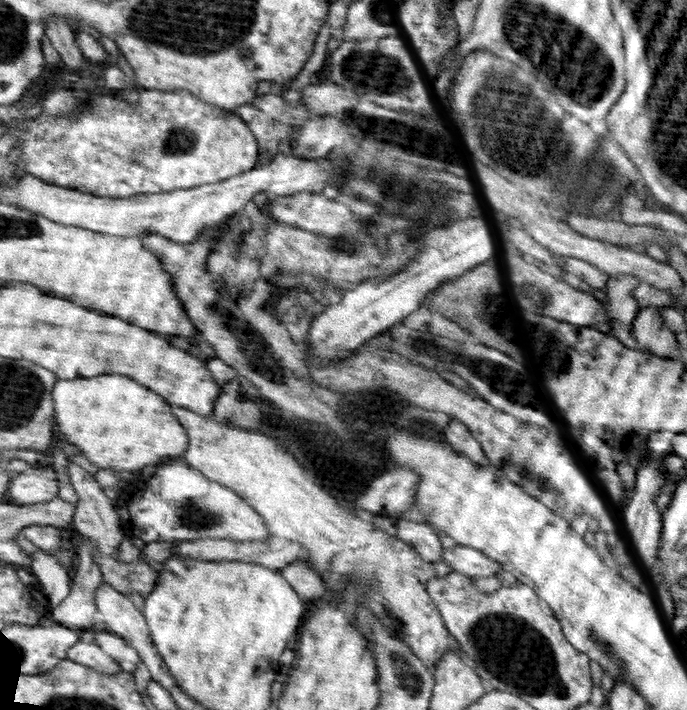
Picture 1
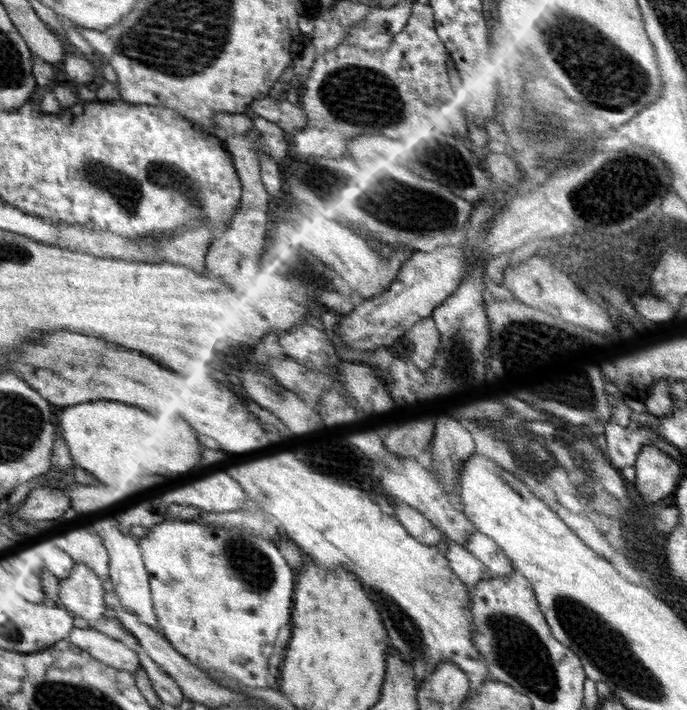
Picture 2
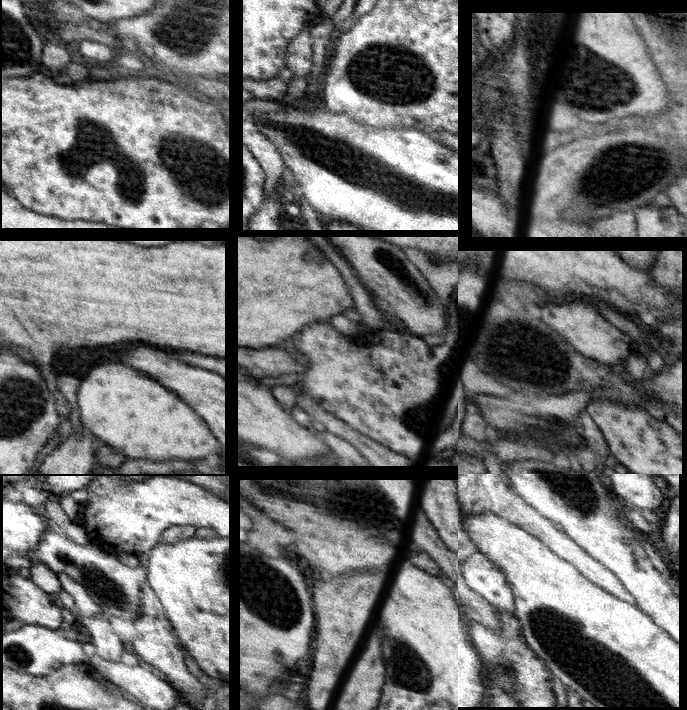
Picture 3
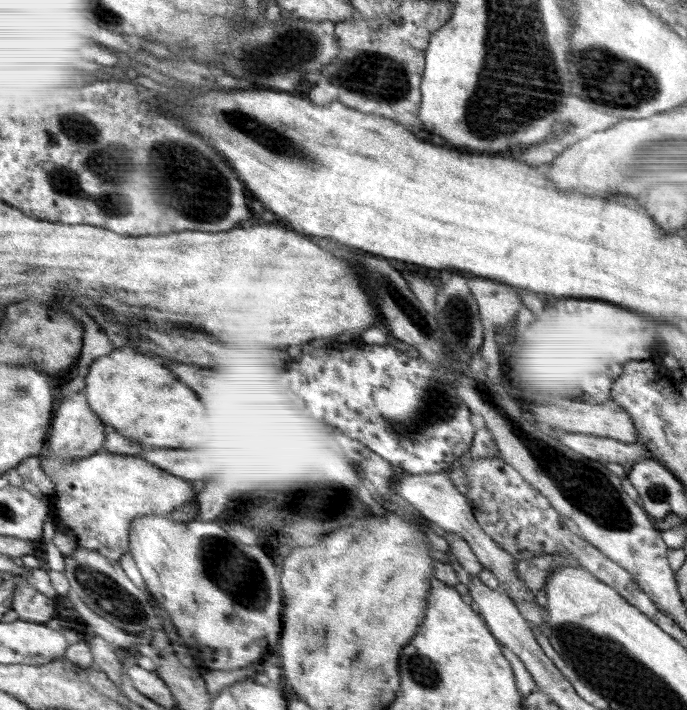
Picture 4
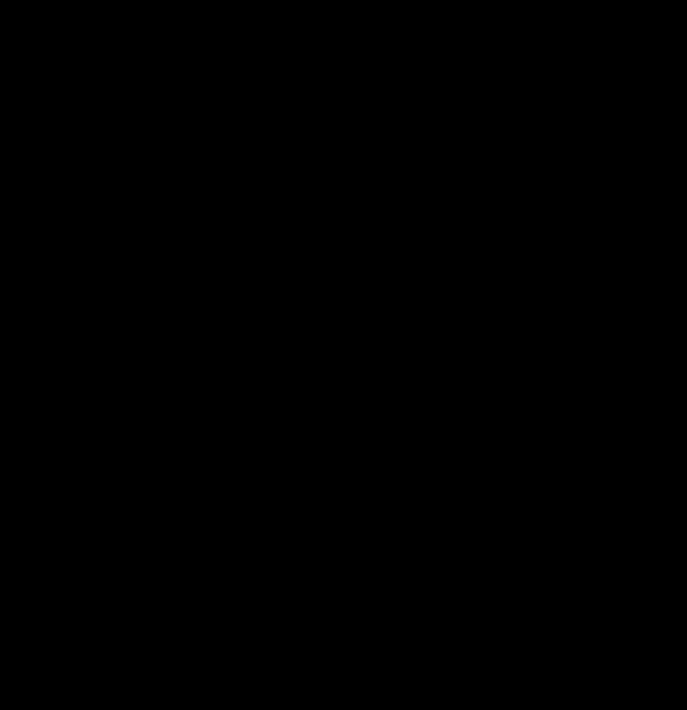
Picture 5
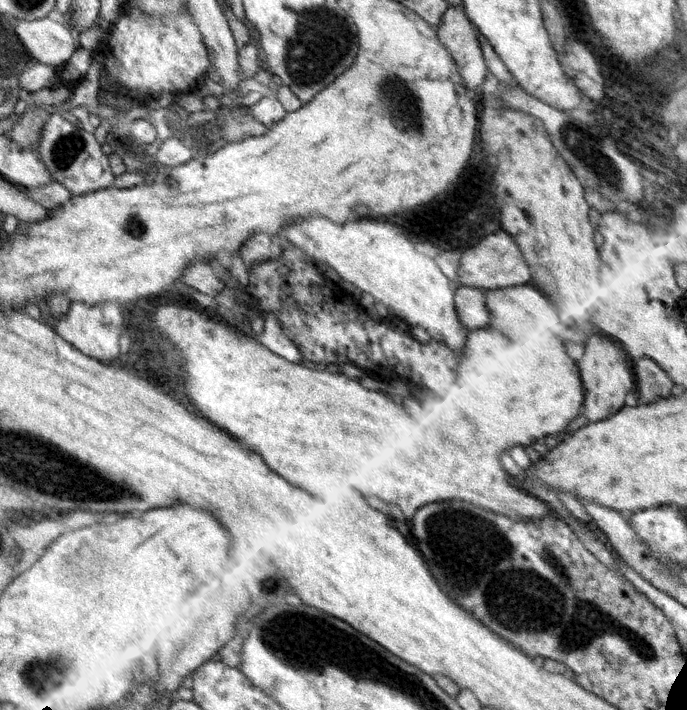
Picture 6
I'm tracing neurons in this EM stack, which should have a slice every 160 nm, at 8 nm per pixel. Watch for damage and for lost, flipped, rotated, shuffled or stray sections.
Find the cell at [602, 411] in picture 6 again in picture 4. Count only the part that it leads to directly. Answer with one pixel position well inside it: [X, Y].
[78, 433]

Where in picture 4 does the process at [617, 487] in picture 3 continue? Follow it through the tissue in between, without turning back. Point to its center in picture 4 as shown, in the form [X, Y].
[661, 493]

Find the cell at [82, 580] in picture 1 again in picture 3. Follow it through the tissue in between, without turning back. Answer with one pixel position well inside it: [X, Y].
[109, 647]

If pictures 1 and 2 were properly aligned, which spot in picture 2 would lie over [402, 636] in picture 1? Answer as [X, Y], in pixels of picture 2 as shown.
[393, 620]

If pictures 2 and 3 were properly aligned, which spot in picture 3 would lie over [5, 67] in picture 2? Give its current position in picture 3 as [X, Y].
[15, 47]

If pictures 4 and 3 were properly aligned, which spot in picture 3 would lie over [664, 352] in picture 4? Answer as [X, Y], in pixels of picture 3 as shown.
[643, 361]

